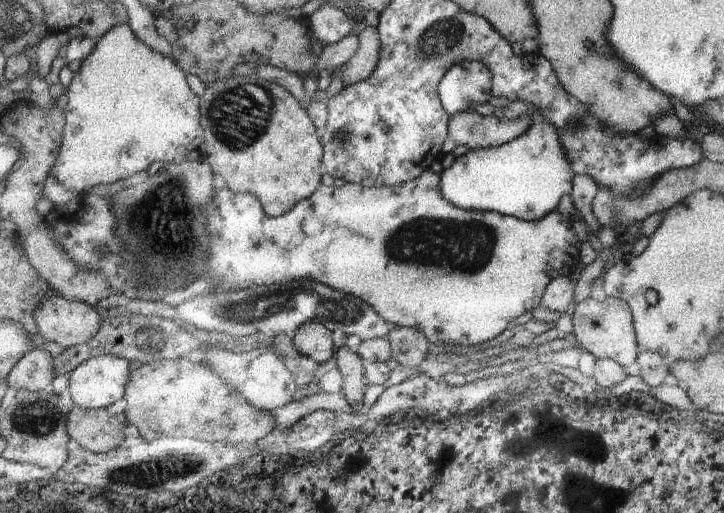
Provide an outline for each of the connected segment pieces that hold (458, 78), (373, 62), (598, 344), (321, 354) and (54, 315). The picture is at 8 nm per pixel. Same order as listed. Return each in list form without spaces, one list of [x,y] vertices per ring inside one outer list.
[[[469,60],[461,64],[456,64],[444,74],[445,78],[441,80],[438,88],[441,102],[449,116],[455,116],[462,112],[473,112],[471,106],[473,102],[487,103],[493,96],[493,74],[487,64],[481,60]]]
[[[362,26],[359,29],[359,48],[357,54],[341,68],[344,86],[361,82],[376,71],[379,64],[381,41],[377,27]]]
[[[588,297],[573,308],[570,318],[571,333],[577,344],[585,348],[587,352],[591,352],[596,359],[611,359],[622,367],[635,362],[640,347],[635,340],[631,312],[623,300],[617,297],[606,297],[599,302]]]
[[[320,321],[306,322],[292,338],[294,348],[319,365],[329,362],[336,356],[337,348],[333,342],[333,332]]]
[[[52,293],[37,307],[35,312],[36,323],[43,339],[56,342],[65,350],[77,344],[89,342],[99,334],[101,328],[101,316],[95,312],[95,308],[85,302],[67,300],[63,295]]]

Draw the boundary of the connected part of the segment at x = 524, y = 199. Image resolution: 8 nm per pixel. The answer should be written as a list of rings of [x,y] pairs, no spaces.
[[[515,100],[509,101],[503,110],[509,120],[531,116],[531,128],[501,147],[469,150],[455,158],[455,162],[441,174],[441,194],[451,204],[465,210],[495,211],[537,222],[556,210],[561,196],[570,194],[574,172],[561,152],[555,128],[543,120],[535,106]]]

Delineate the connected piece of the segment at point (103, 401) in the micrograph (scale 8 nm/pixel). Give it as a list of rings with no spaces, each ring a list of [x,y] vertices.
[[[111,355],[90,358],[69,374],[68,390],[72,400],[81,408],[100,409],[125,399],[133,368],[131,364],[130,360]]]

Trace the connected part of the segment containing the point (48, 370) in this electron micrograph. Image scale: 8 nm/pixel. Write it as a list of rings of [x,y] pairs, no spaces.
[[[37,348],[29,352],[7,376],[8,387],[34,393],[48,391],[55,378],[53,360],[54,357],[47,350]]]

